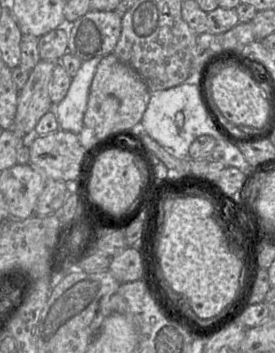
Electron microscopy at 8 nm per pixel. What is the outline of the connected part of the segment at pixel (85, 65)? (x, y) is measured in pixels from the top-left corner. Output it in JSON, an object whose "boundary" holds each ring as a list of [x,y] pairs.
{"boundary":[[[96,56],[83,61],[77,74],[72,78],[66,96],[58,104],[53,104],[51,111],[57,117],[59,129],[79,134],[83,124],[91,83],[96,68],[104,56]]]}

